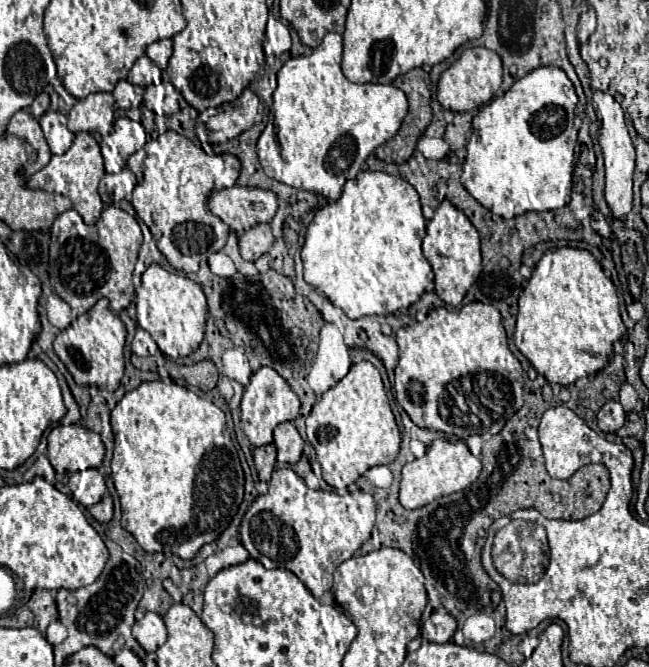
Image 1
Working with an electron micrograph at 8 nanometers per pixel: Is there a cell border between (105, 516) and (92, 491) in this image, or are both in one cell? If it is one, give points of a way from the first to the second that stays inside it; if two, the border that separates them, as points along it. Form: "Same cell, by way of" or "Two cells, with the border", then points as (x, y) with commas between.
Two cells, with the border (88, 508), (98, 503), (98, 501), (100, 501), (100, 499), (102, 499), (102, 497), (107, 492)

